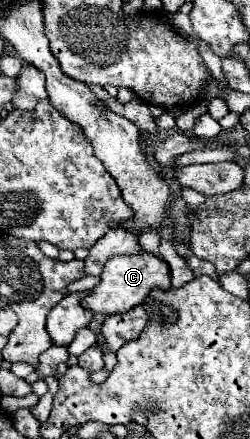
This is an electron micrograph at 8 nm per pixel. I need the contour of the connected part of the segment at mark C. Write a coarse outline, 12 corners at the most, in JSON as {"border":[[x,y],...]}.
{"border":[[152,253],[106,261],[82,301],[94,313],[126,313],[154,287],[170,289],[170,267]]}

